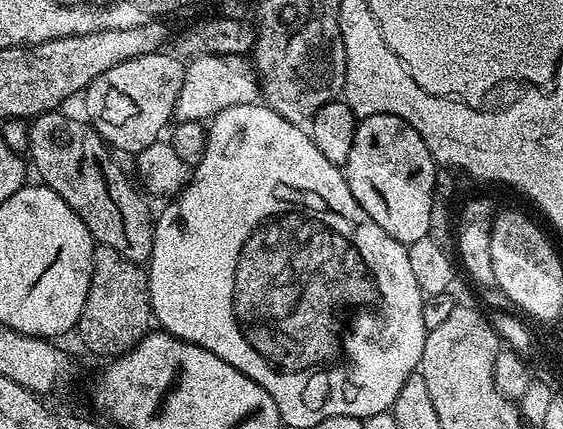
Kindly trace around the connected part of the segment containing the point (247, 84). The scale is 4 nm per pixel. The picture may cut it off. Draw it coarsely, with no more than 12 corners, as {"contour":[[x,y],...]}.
{"contour":[[245,54],[185,64],[177,122],[207,122],[257,104],[261,83]]}

